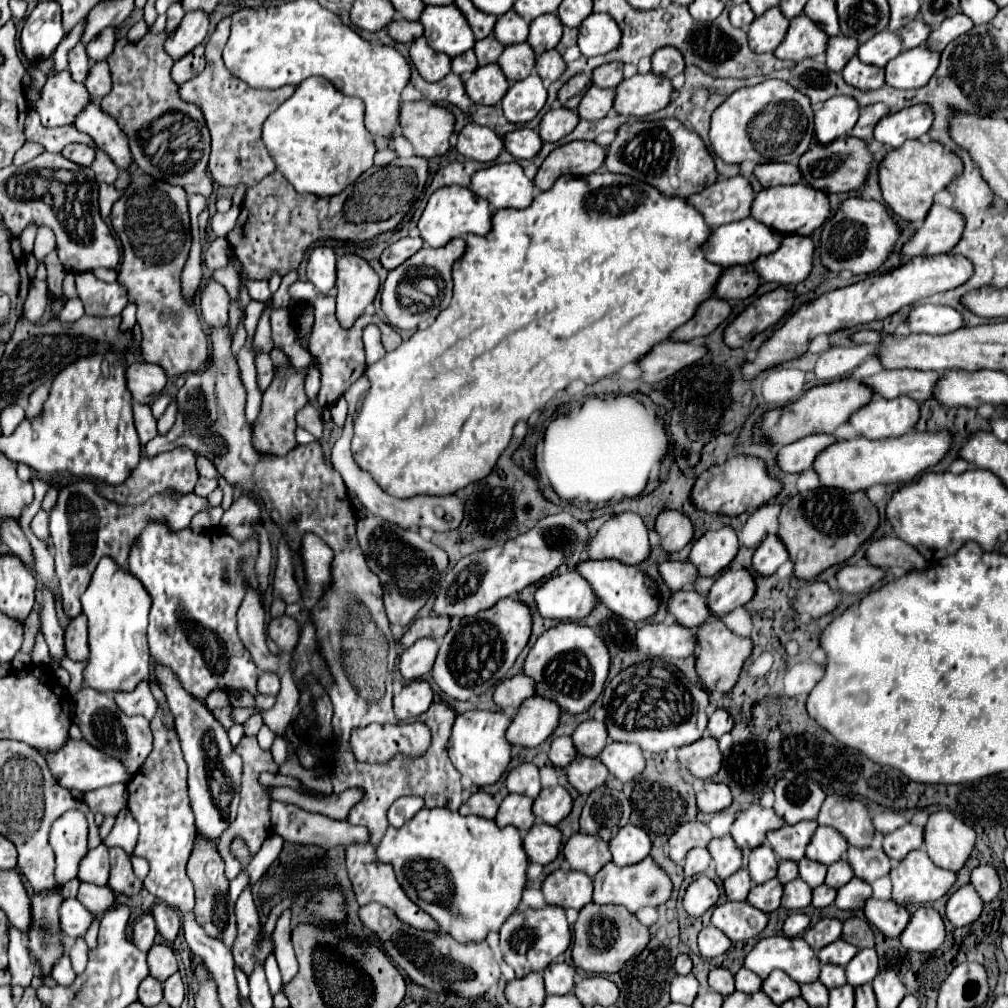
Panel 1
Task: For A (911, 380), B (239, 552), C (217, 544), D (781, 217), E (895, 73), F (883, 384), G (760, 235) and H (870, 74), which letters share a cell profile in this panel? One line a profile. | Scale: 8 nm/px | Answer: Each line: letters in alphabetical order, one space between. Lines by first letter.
A F
B C
D
E
G
H

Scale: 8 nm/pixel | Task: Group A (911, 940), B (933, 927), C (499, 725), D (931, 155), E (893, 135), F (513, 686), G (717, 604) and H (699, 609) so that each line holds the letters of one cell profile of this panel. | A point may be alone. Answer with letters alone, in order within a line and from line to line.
A B
C
D
E
F
G
H

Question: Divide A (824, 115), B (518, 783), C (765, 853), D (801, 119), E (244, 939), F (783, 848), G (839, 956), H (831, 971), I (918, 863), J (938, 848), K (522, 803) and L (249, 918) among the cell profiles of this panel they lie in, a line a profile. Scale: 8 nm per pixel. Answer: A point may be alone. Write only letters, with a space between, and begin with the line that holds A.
A
B
C
D
E L
F
G
H
I
J
K

